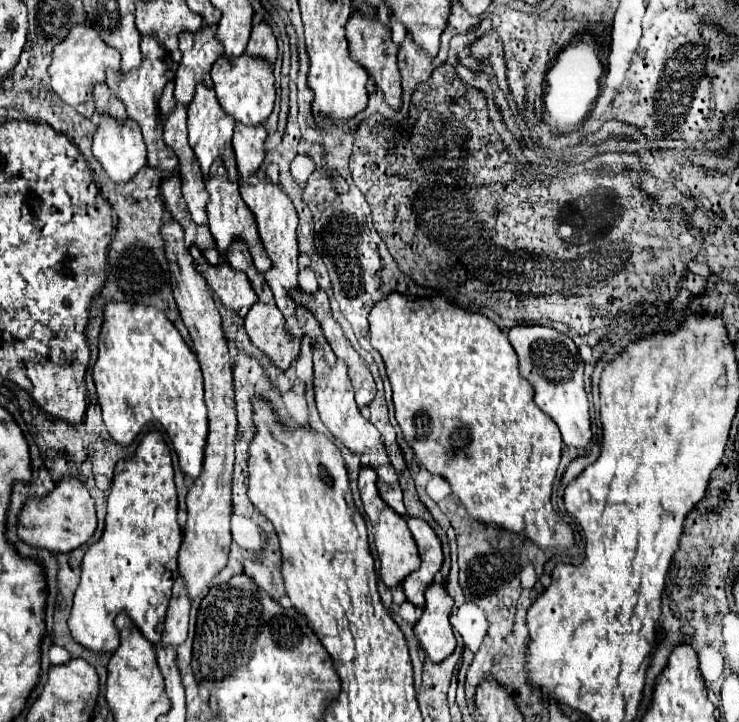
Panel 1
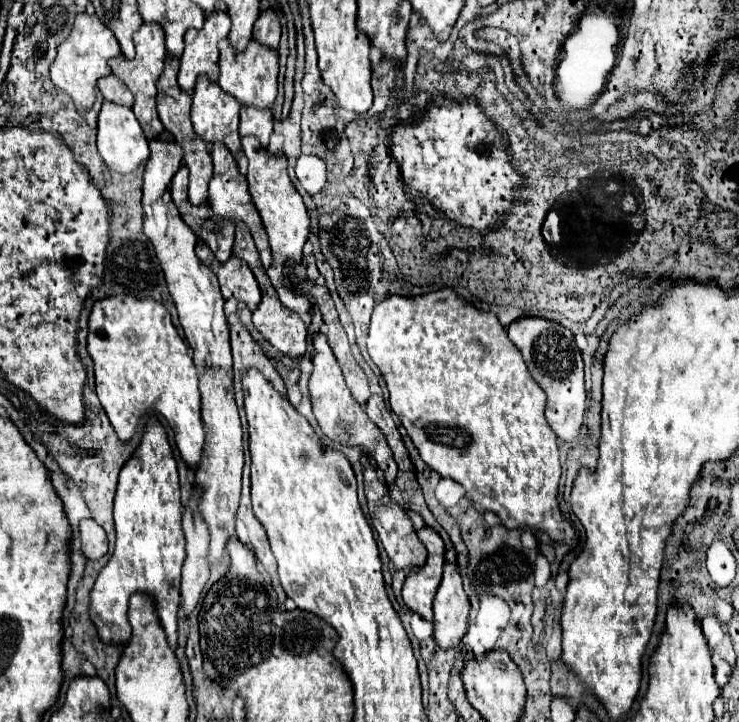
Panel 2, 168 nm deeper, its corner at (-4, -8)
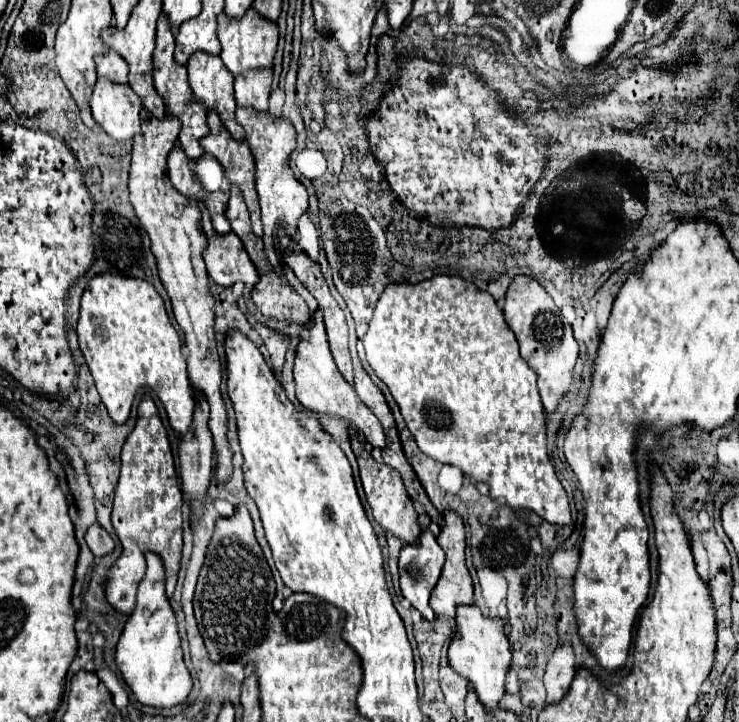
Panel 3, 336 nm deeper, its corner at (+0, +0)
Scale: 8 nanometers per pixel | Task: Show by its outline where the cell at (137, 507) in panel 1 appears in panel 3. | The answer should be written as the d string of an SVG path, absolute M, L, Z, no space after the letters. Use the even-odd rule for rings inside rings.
M151 397L139 405L139 419L131 435L127 437L121 451L121 477L115 487L111 523L121 541L123 553L111 565L105 579L107 603L124 615L131 615L135 609L136 595L143 569L146 568L145 553L157 553L165 565L167 597L173 595L181 549L183 549L183 517L181 517L183 495L177 487L177 473L173 453L169 447L167 431L157 415L157 407Z

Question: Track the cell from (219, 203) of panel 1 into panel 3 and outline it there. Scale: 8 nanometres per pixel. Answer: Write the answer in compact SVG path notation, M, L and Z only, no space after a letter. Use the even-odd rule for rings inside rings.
M215 111L207 115L207 123L209 123L211 131L209 131L209 135L205 135L201 139L201 145L207 153L211 153L221 163L229 183L241 189L249 215L251 215L253 233L263 237L263 227L261 227L261 217L259 217L259 201L255 195L255 163L251 159L251 151L249 151L247 143L235 143L235 139L231 139L229 131L223 127L223 123L221 123L219 115L215 115Z

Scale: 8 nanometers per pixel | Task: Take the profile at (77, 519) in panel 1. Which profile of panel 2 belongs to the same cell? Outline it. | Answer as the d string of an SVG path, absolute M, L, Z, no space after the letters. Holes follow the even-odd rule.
M93 519L81 521L81 543L87 559L101 559L109 549L103 527L99 527Z

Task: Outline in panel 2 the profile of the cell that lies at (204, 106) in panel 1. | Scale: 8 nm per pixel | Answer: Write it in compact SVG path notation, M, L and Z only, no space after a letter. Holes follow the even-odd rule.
M199 75L197 83L193 87L193 105L191 105L191 121L193 121L195 133L199 137L203 137L207 143L223 141L229 147L229 151L233 153L233 157L239 165L239 171L245 175L247 173L247 157L241 151L241 141L239 141L239 131L237 131L239 109L241 109L239 103L235 103L235 99L231 99L231 95L227 95L225 91L219 91L217 83L209 81L207 75Z

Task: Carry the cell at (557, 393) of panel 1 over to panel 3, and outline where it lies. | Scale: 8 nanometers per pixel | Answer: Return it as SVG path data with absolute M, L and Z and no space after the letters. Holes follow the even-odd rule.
M515 277L505 295L503 313L509 329L515 333L519 341L521 357L537 373L537 385L545 413L553 415L561 399L575 387L573 369L579 355L579 347L573 337L571 325L565 321L565 317L555 307L549 293L539 285L539 281L531 277Z

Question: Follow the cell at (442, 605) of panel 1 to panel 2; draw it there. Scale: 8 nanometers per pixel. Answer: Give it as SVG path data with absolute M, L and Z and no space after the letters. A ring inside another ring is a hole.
M445 563L445 573L441 587L437 589L435 601L435 641L443 647L457 647L467 633L471 603L463 591L463 581L459 567L455 563Z

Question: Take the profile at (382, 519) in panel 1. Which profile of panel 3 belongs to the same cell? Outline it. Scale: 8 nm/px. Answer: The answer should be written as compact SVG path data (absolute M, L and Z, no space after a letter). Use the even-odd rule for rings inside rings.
M351 429L351 445L353 445L353 453L357 457L357 463L359 463L359 471L361 471L361 481L363 481L363 489L365 489L365 497L367 497L367 503L373 511L373 517L375 521L389 533L393 533L403 545L415 545L419 543L419 525L417 525L417 511L407 495L407 491L403 491L403 481L399 479L399 473L397 471L391 471L391 467L387 465L379 465L371 451L365 449L365 445L359 441L355 429Z

